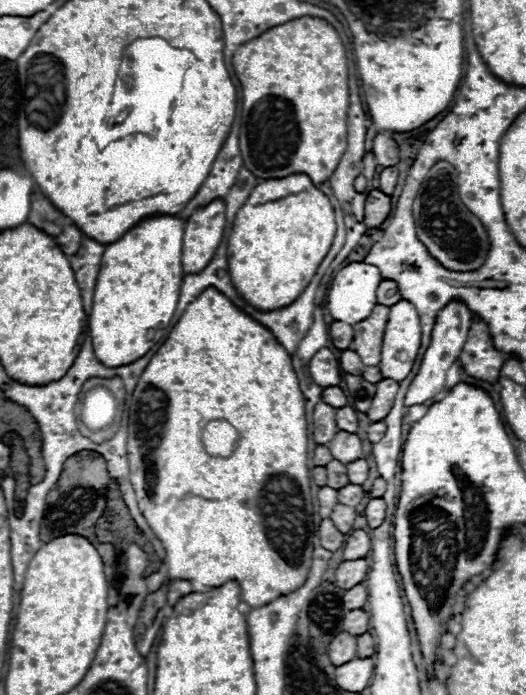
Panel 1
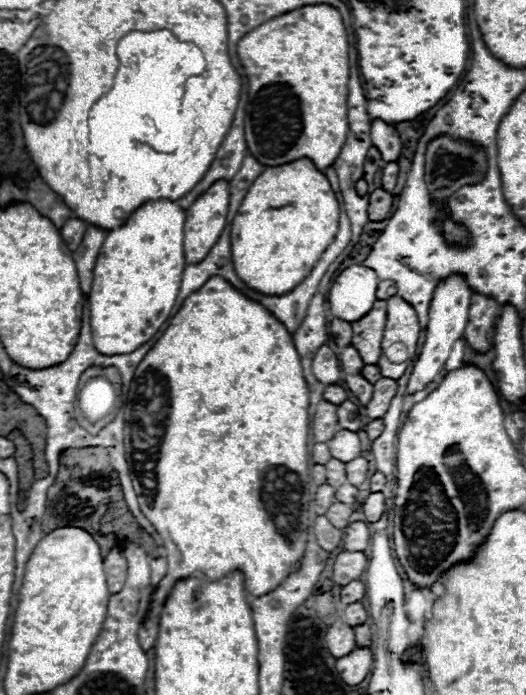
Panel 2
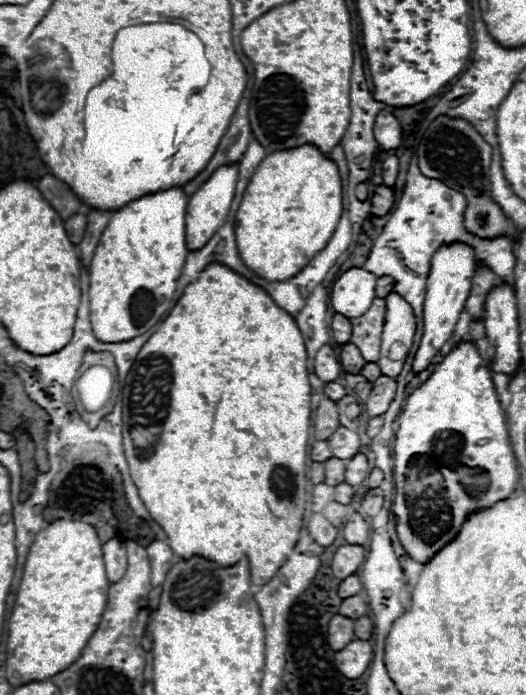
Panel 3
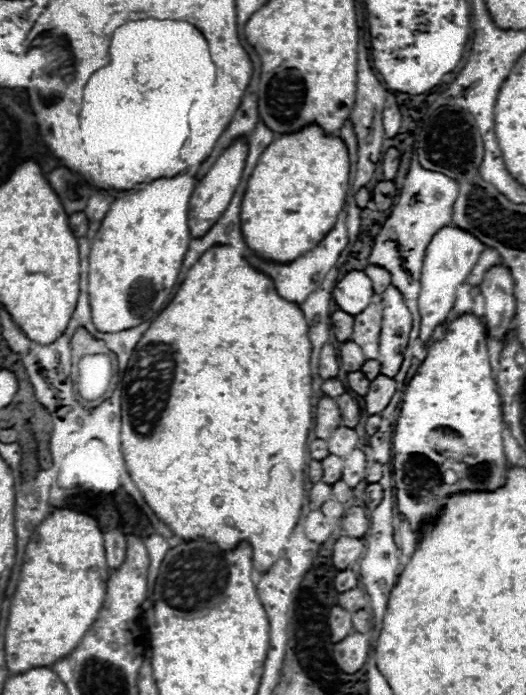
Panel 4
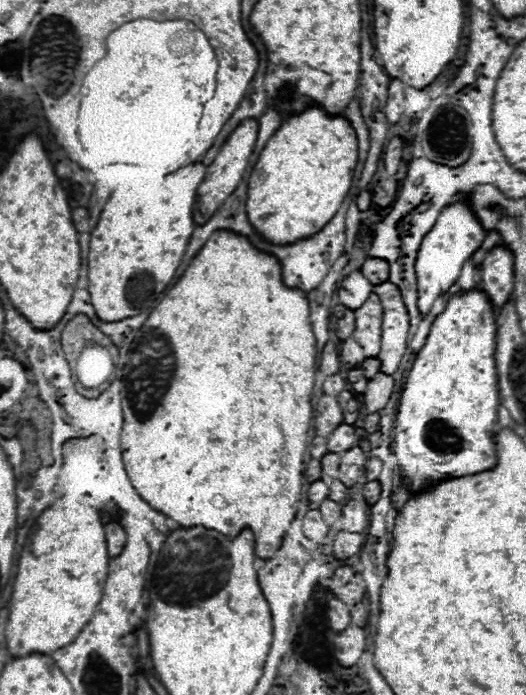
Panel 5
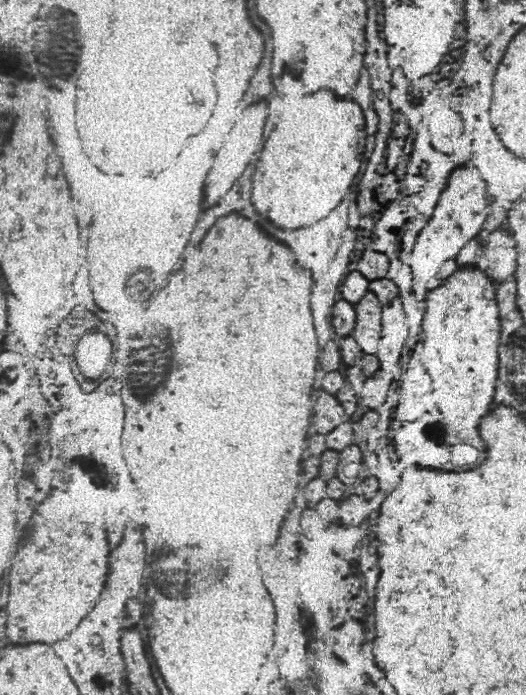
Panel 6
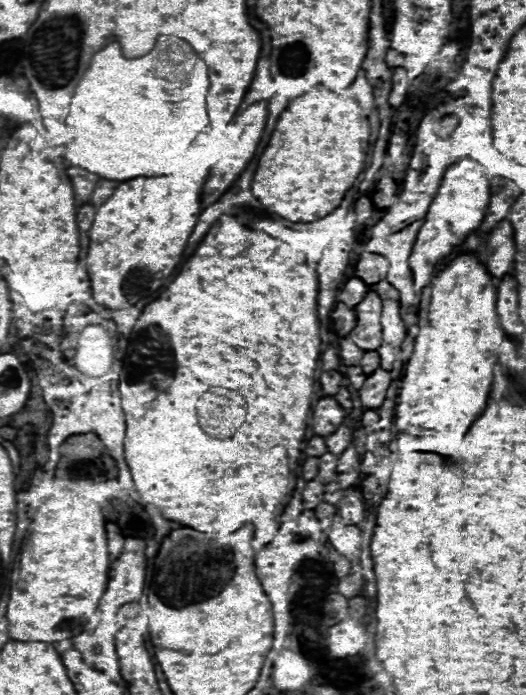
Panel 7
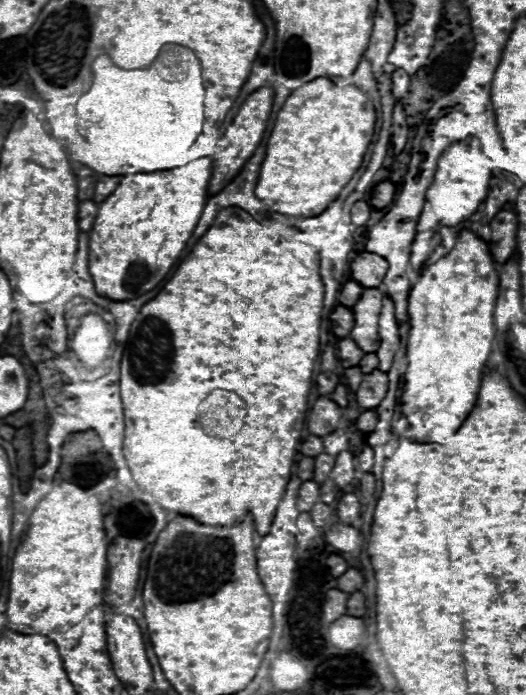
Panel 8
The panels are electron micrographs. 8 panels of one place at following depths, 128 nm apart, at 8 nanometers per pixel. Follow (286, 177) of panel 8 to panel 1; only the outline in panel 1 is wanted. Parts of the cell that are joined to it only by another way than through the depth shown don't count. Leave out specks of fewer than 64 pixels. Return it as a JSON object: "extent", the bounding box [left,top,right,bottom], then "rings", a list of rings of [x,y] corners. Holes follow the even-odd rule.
{"extent":[228,174,334,310],"rings":[[[308,174],[264,180],[254,186],[246,204],[238,210],[228,236],[232,284],[252,306],[260,310],[280,308],[292,302],[314,278],[316,268],[330,250],[334,234],[334,208]]]}

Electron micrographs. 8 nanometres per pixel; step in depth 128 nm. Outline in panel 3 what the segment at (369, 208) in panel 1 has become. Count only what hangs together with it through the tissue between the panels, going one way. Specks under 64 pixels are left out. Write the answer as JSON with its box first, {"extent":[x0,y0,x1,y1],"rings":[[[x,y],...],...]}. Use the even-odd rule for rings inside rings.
{"extent":[372,186,394,216],"rings":[[[376,186],[376,192],[372,196],[372,214],[384,216],[394,206],[394,190],[386,186]]]}

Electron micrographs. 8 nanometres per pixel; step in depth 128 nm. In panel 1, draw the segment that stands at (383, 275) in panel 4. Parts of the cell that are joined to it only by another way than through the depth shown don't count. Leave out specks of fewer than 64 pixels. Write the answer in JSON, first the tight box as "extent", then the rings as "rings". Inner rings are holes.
{"extent":[376,280,402,306],"rings":[[[384,280],[384,282],[388,282],[388,284],[382,284],[382,282],[380,282],[380,286],[378,286],[378,294],[376,294],[376,296],[378,296],[378,304],[392,306],[392,304],[396,304],[398,300],[402,300],[396,282],[394,282],[394,280]]]}

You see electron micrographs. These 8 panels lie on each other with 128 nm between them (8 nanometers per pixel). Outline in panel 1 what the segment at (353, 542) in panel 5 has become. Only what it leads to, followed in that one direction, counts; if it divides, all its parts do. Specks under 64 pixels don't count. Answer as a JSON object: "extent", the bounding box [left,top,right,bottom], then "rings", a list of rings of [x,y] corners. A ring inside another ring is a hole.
{"extent":[336,558,368,590],"rings":[[[364,558],[358,560],[344,560],[336,568],[336,584],[344,590],[360,584],[366,578],[368,572],[368,562]]]}

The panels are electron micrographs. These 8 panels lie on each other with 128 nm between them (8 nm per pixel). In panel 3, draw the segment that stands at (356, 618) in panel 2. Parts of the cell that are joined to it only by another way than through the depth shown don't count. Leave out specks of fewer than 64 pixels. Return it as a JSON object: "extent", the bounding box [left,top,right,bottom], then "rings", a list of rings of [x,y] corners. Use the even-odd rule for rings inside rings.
{"extent":[340,594,368,620],"rings":[[[356,594],[356,596],[352,596],[352,598],[344,598],[342,604],[340,604],[340,614],[348,616],[348,618],[352,618],[352,620],[368,614],[368,604],[366,604],[364,596]]]}

